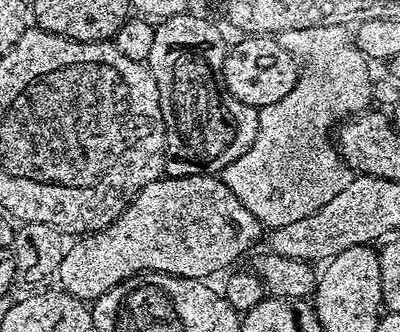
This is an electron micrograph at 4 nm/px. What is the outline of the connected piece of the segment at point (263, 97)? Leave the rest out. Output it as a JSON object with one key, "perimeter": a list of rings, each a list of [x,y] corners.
{"perimeter":[[[246,34],[239,38],[237,44],[230,46],[223,61],[223,77],[225,87],[243,105],[263,108],[275,105],[275,101],[283,101],[295,89],[299,74],[299,63],[294,52],[280,38],[273,35]]]}

